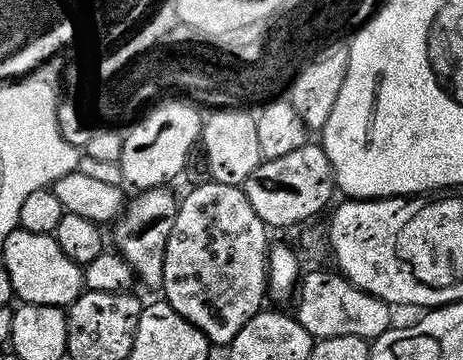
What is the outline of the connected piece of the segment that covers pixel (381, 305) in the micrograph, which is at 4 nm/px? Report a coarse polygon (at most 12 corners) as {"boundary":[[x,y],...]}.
{"boundary":[[336,270],[306,271],[295,293],[314,341],[372,342],[394,309]]}

